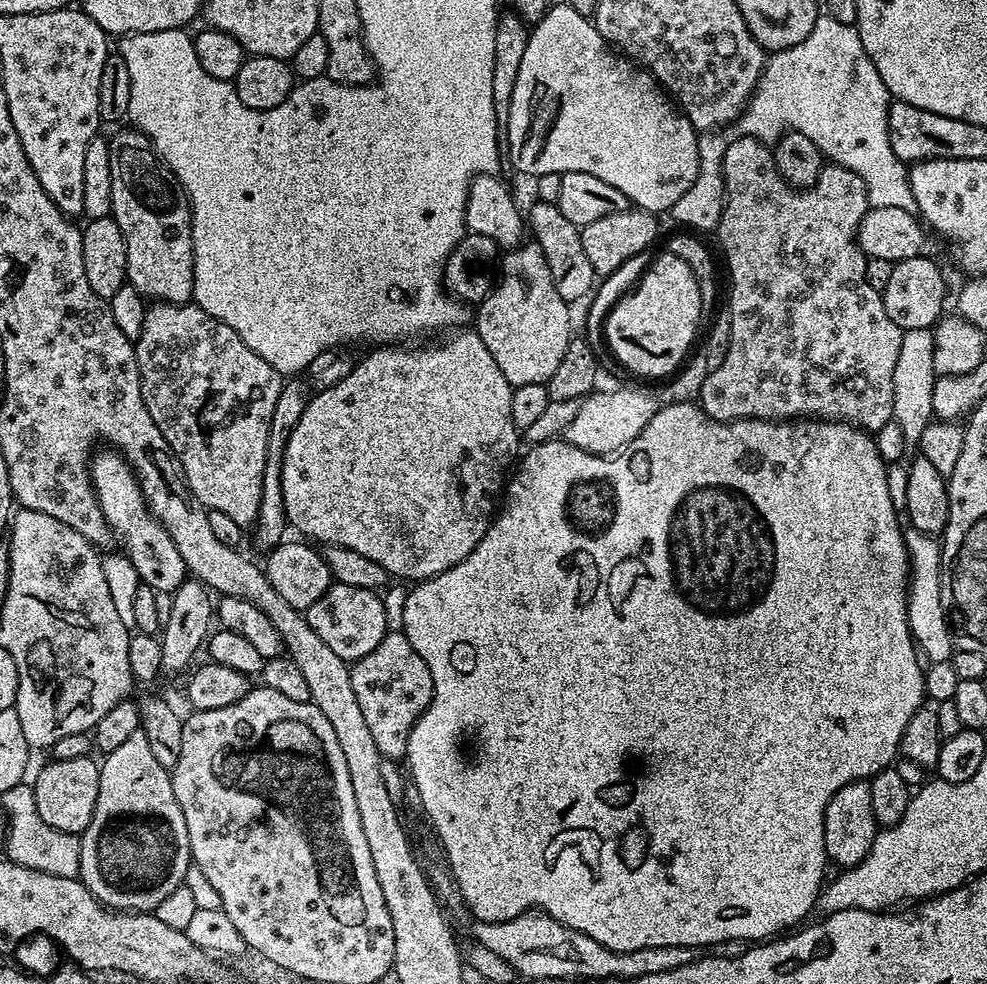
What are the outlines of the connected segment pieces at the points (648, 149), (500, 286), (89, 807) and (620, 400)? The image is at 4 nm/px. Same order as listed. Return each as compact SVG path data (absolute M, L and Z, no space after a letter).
M567 2L553 3L547 14L531 25L528 41L526 42L526 51L522 57L520 69L518 69L518 78L514 81L514 94L510 98L510 106L508 107L508 126L506 129L507 159L509 156L512 159L513 166L522 175L529 176L529 178L544 174L554 174L555 172L563 174L565 172L589 171L588 115L592 112L592 88L588 84L595 82L595 72L599 70L600 64L604 67L604 169L602 169L604 180L608 185L622 190L622 194L626 194L626 198L635 207L642 208L645 212L653 214L667 213L674 206L674 202L678 202L678 198L682 198L682 194L686 194L686 190L690 190L690 186L694 186L694 178L698 178L698 170L700 169L700 159L698 158L700 136L698 135L698 129L684 117L683 112L673 103L668 93L656 83L651 72L641 70L633 61L613 51L608 41L602 38L602 34L598 34L595 23L589 17L578 14L578 10L574 10L574 6L570 6Z
M524 242L519 248L503 253L498 264L498 279L493 283L486 299L481 300L475 309L474 330L478 338L486 342L486 350L490 350L494 362L498 362L498 370L506 374L506 382L510 382L513 388L547 384L550 374L558 370L562 354L566 354L566 346L574 339L570 330L567 306L568 301L562 298L562 294L558 294L558 290L554 290L554 278L550 278L550 266L546 266L546 258L536 243Z
M91 755L82 758L47 761L48 765L34 779L34 802L38 806L38 818L54 830L62 830L75 837L83 834L94 818L94 806L98 802L98 782L100 781L100 764L92 761Z
M612 388L609 392L600 391L593 391L580 401L578 414L574 414L574 422L570 422L563 439L587 452L615 454L642 434L646 422L654 418L658 401L640 388Z

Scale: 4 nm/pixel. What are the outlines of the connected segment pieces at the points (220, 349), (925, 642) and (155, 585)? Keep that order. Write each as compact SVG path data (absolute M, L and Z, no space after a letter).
M194 302L149 303L142 334L134 343L146 410L150 410L154 426L162 430L168 449L176 455L192 496L208 512L226 514L238 522L242 530L255 525L262 502L262 474L266 466L270 418L274 418L274 405L284 385L281 373L276 372L266 358L258 358L258 354L254 354L226 322L206 314L206 310Z
M910 526L904 531L904 544L907 547L909 563L907 620L912 639L919 651L929 656L932 662L949 660L954 645L947 612L941 604L941 543L929 533Z
M115 450L97 451L90 460L92 473L92 489L100 503L102 514L109 528L117 537L124 536L123 555L127 556L140 576L141 581L149 584L158 594L171 594L189 575L188 567L182 562L182 554L178 554L178 546L174 546L174 538L170 538L160 523L157 522L144 495L140 482L124 457Z

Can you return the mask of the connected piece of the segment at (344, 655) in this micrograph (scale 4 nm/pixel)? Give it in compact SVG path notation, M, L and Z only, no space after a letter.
M333 582L326 590L326 594L322 594L322 598L318 598L318 602L314 602L314 606L308 608L306 615L310 622L310 630L314 630L314 634L318 634L318 638L322 638L322 642L326 642L326 646L330 646L334 654L338 654L338 658L346 662L366 658L366 654L370 654L370 650L374 650L374 646L378 646L378 642L382 642L382 638L390 631L388 612L380 601L380 595L379 591L371 592Z

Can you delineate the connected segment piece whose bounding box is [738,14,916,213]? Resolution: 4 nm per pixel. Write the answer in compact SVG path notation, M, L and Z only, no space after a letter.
M827 14L817 15L814 30L798 42L798 46L787 48L781 52L771 53L767 57L764 73L756 83L756 90L748 100L748 105L738 117L739 131L745 136L753 136L772 146L789 131L788 124L788 88L796 99L796 112L802 119L808 120L837 120L840 124L849 124L852 128L877 128L880 132L808 132L810 142L818 146L825 161L840 164L846 170L854 170L862 182L868 187L869 208L890 206L897 210L916 212L916 203L910 190L908 168L894 154L888 137L888 106L890 97L878 70L874 70L874 62L866 54L866 46L862 46L862 38L855 24L838 22Z

